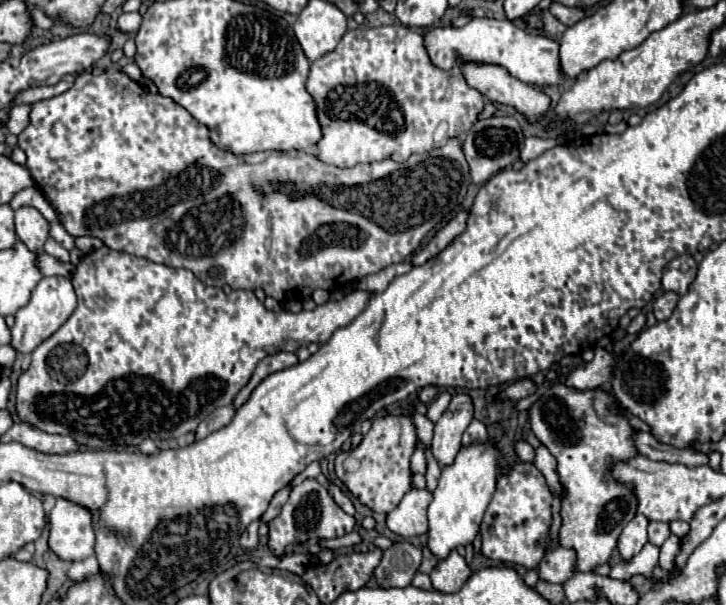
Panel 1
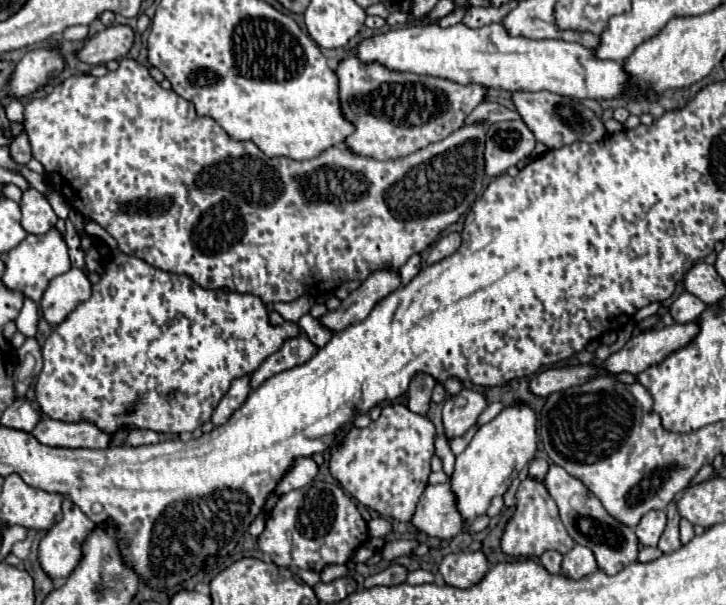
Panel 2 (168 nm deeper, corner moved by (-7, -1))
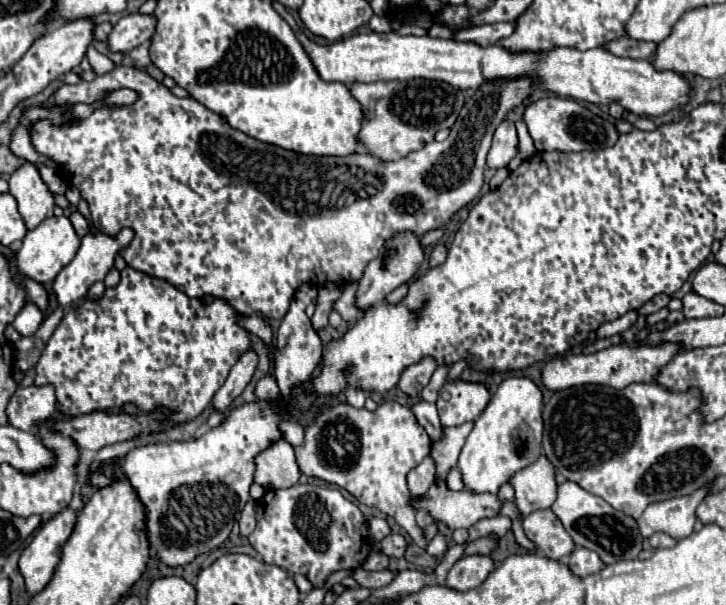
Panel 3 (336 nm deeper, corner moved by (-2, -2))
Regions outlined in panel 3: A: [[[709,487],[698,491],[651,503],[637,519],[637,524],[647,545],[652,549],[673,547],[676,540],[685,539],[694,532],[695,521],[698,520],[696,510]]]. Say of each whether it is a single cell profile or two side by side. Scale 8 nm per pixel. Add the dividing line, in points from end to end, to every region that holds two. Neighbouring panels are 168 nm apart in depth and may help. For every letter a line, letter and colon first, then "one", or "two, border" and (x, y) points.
A: two, border (646, 538), (654, 532), (662, 531), (676, 539)

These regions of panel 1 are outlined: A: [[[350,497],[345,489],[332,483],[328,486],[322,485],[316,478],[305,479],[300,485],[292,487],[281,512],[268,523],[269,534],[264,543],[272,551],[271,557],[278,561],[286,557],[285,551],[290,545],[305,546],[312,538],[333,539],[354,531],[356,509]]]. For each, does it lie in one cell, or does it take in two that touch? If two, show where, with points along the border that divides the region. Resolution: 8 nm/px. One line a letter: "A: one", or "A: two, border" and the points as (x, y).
A: two, border (328, 486), (327, 490), (332, 498), (346, 512), (354, 516)

